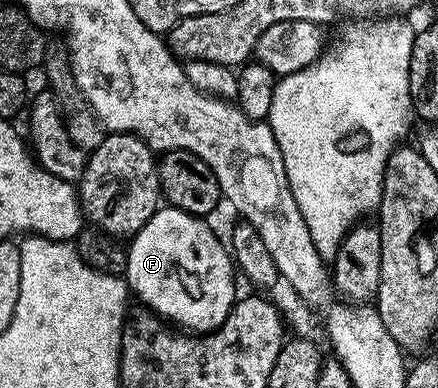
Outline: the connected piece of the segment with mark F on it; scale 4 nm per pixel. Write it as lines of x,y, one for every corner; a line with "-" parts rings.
168,204
157,209
155,216
137,232
127,247
126,281
131,293
135,297
137,294
144,301
141,303
153,314
169,323
177,322
172,324
188,332
211,332
218,329
238,301
238,293
236,294
238,271
234,259
229,247
225,243
224,246
220,243
219,236
206,223
208,222
203,217
177,210

